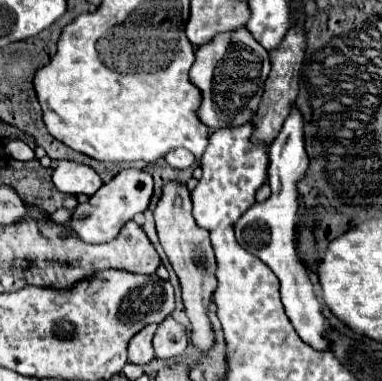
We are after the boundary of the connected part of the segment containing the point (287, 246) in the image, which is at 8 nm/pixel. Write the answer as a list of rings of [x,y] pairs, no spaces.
[[[292,108],[292,114],[284,122],[284,130],[280,130],[280,138],[276,138],[276,142],[272,142],[268,154],[270,154],[268,180],[270,180],[272,194],[268,200],[264,200],[258,206],[248,208],[240,216],[240,220],[236,222],[236,230],[234,230],[236,240],[242,248],[246,248],[250,254],[254,254],[264,264],[268,264],[272,268],[272,272],[278,276],[284,312],[290,318],[298,336],[310,348],[314,348],[318,352],[326,352],[326,350],[330,350],[330,338],[326,336],[324,314],[322,314],[320,302],[314,294],[310,274],[304,268],[304,264],[300,262],[300,258],[296,254],[296,244],[294,244],[294,218],[296,218],[296,210],[298,210],[296,184],[308,168],[308,156],[304,150],[302,118],[296,108]]]

